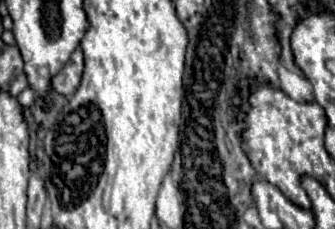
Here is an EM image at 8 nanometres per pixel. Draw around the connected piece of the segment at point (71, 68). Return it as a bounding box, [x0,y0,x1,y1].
[52,48,84,96]

